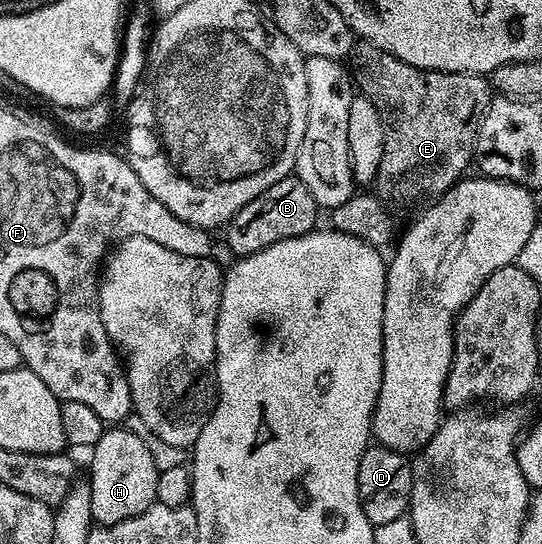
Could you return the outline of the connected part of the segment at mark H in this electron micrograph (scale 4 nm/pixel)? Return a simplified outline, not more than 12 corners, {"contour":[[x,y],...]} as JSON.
{"contour":[[127,427],[91,446],[96,525],[156,501],[160,470]]}

